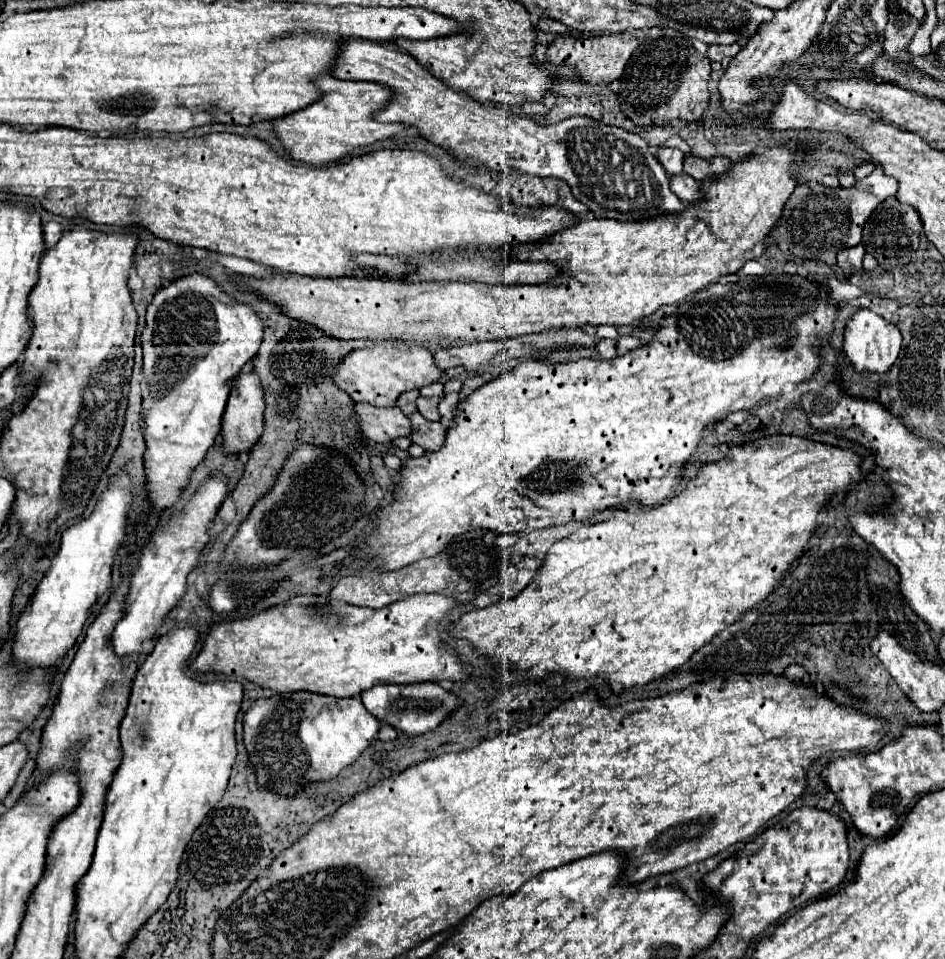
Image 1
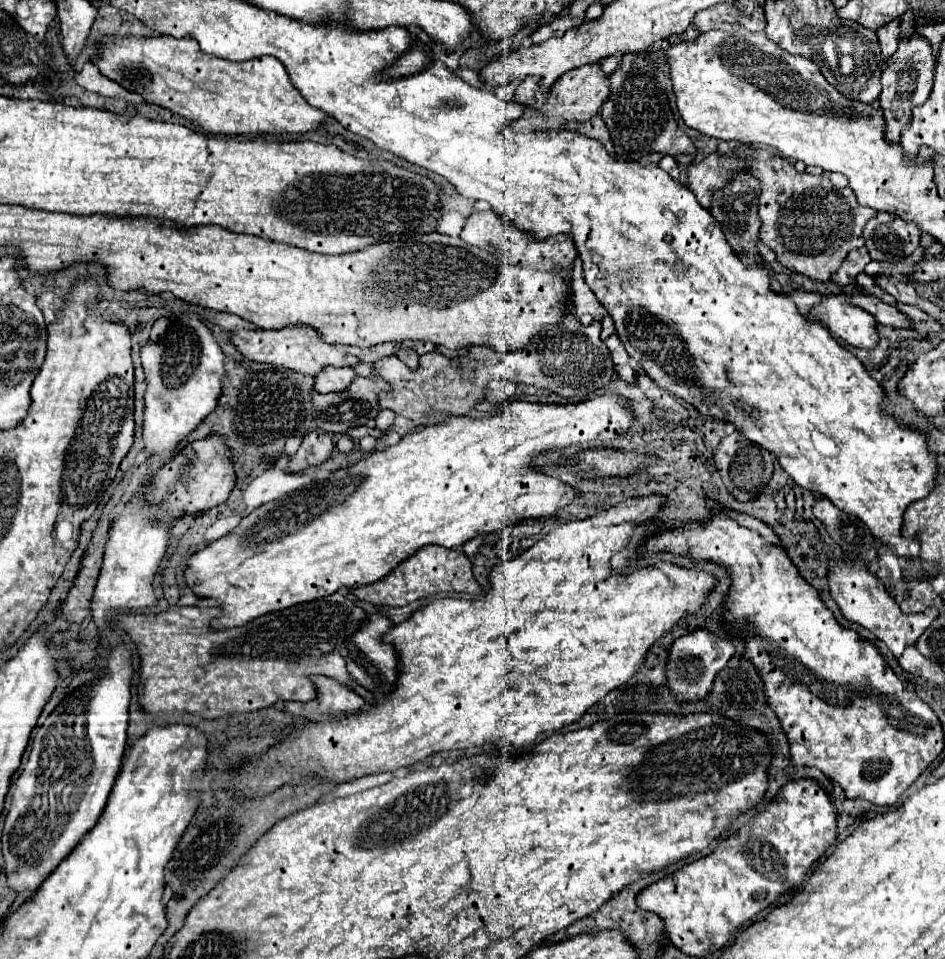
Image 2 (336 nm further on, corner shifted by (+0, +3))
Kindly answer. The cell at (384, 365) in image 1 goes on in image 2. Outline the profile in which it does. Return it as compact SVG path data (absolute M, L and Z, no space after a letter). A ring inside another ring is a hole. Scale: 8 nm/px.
M284 326L280 330L244 330L244 328L234 328L230 334L230 342L236 346L236 350L252 360L252 362L264 362L272 366L284 366L300 374L314 376L318 374L324 366L350 366L358 364L360 360L356 356L350 356L344 352L340 346L326 344L316 330L308 326Z

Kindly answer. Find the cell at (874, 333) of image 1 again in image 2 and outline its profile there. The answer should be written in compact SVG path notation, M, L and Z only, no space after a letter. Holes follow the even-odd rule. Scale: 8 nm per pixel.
M836 294L822 298L810 310L812 320L824 324L830 334L844 344L856 348L874 348L878 344L876 318L866 310L850 304L848 294Z

